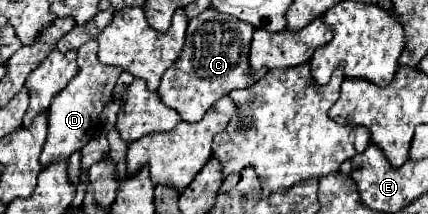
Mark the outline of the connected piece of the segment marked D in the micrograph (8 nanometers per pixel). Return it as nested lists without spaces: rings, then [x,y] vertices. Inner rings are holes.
[[[90,39],[88,43],[84,43],[78,49],[78,67],[80,71],[74,75],[72,83],[68,83],[68,87],[64,87],[50,103],[48,109],[48,137],[40,155],[40,163],[48,165],[52,161],[58,159],[68,159],[74,151],[82,149],[84,143],[88,143],[88,139],[92,139],[92,135],[96,135],[102,127],[100,121],[100,113],[104,111],[106,103],[112,99],[112,91],[114,85],[122,73],[120,67],[112,67],[112,65],[102,65],[98,61],[98,41]]]

